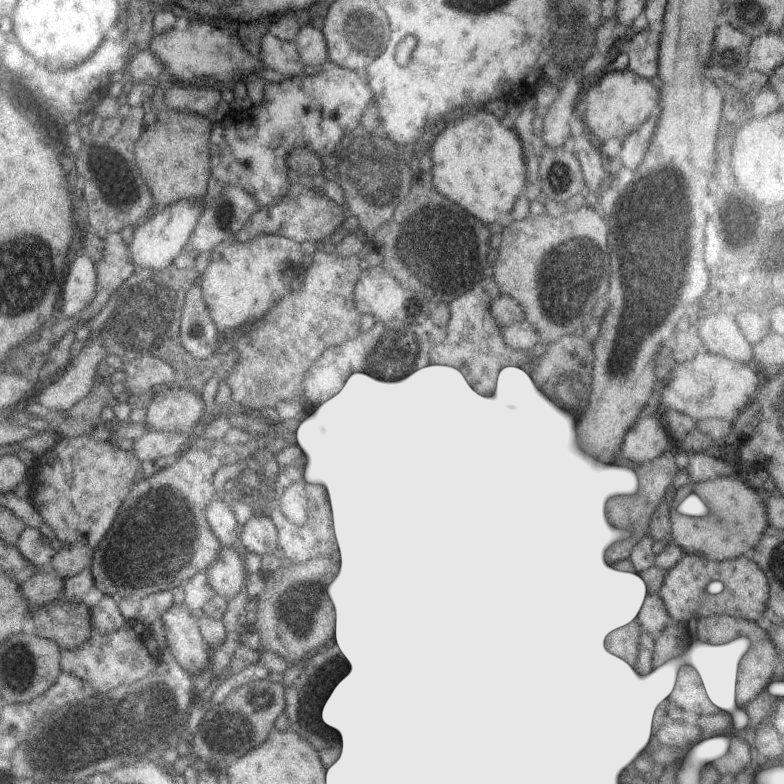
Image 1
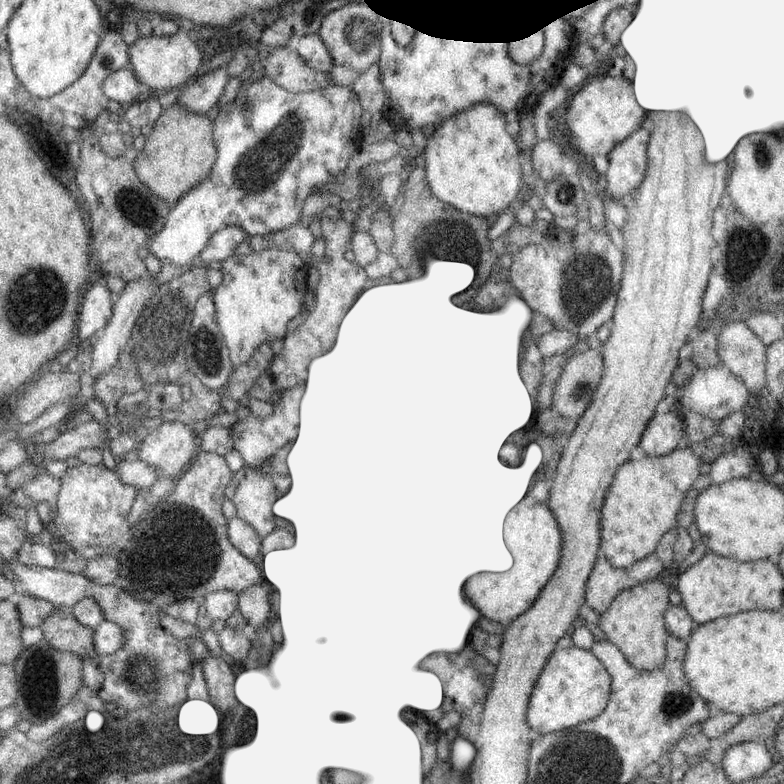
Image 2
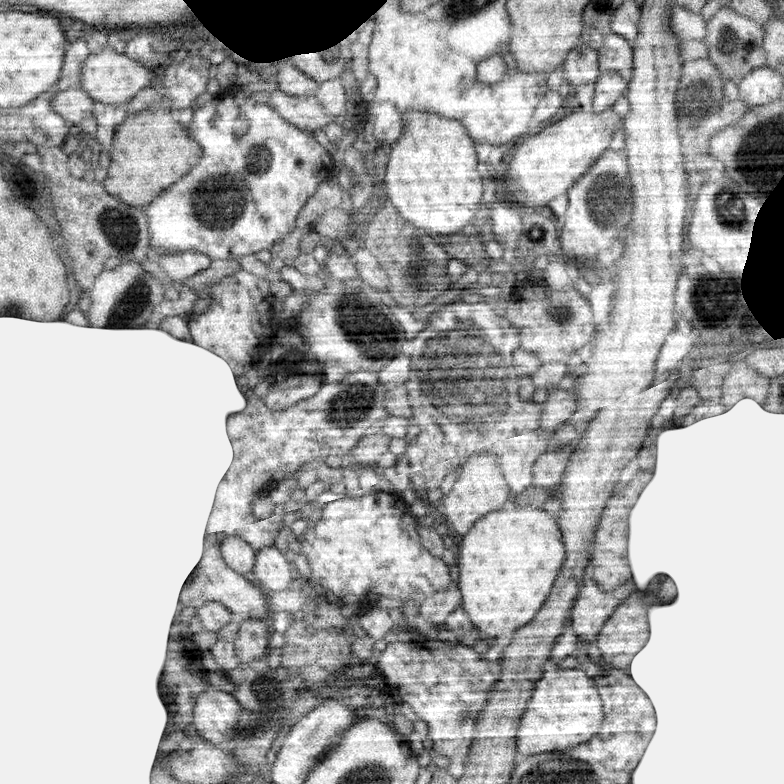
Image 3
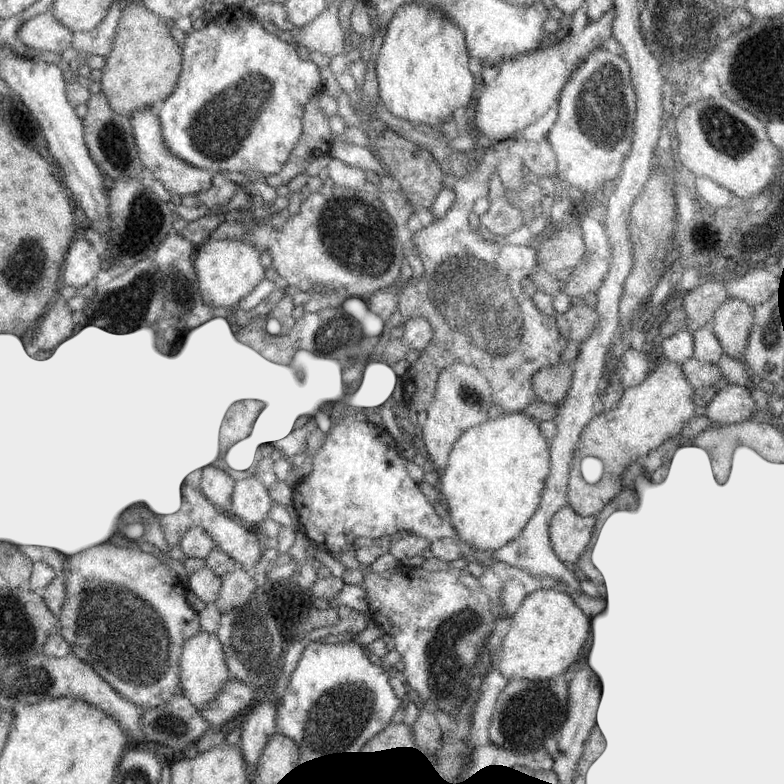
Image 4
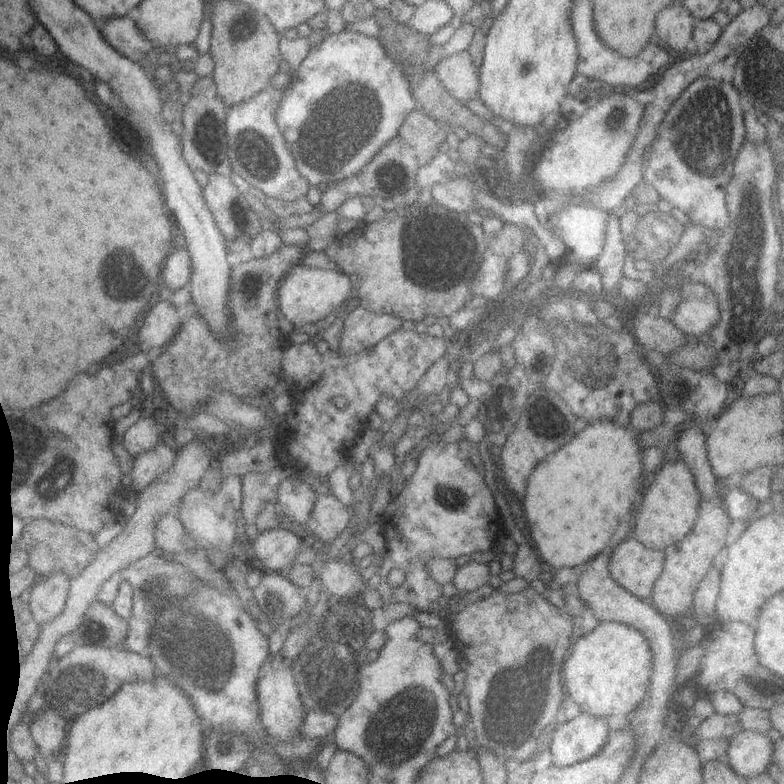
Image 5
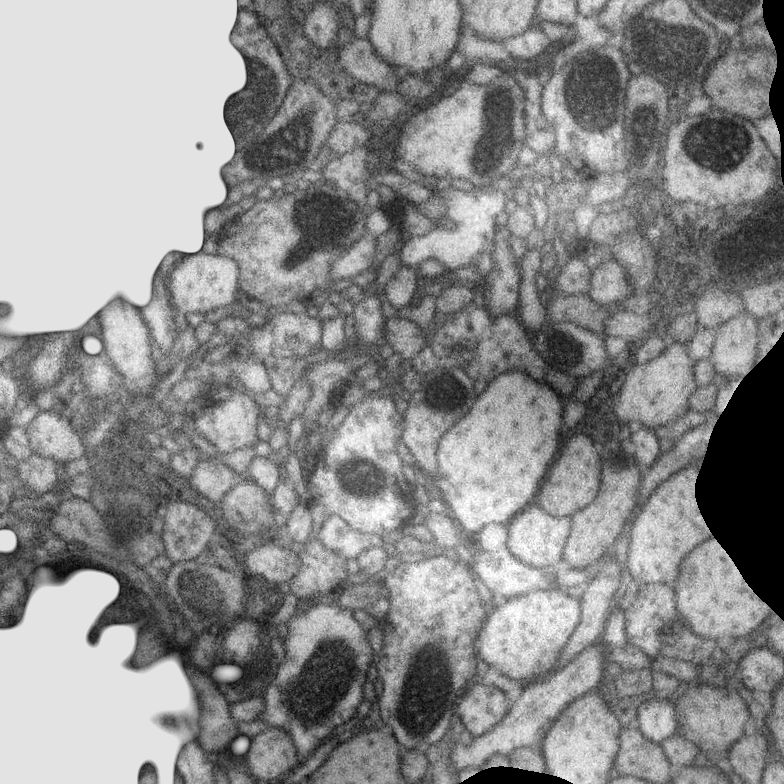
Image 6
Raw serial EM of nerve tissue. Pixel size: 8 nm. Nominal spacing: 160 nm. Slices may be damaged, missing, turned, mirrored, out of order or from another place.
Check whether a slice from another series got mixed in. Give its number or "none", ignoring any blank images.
none

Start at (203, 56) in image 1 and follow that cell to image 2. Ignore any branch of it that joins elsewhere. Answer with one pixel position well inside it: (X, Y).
(163, 64)

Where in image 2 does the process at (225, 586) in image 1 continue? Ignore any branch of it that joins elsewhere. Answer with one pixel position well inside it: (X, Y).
(254, 604)

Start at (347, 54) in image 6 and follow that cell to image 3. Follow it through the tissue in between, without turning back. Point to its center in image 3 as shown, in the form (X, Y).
(304, 113)

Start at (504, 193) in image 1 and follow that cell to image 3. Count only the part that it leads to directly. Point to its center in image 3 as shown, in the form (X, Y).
(431, 181)

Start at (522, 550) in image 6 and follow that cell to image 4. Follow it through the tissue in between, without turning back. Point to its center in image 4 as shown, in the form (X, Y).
(568, 534)

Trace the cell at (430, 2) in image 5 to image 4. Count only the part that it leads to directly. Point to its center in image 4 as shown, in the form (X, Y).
(302, 7)

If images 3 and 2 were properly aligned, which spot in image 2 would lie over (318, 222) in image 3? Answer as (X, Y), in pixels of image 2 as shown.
(353, 195)

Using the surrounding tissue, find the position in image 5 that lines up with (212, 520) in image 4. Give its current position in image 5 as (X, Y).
(287, 533)

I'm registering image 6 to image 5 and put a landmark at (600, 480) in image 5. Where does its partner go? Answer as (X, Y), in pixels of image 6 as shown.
(504, 448)

